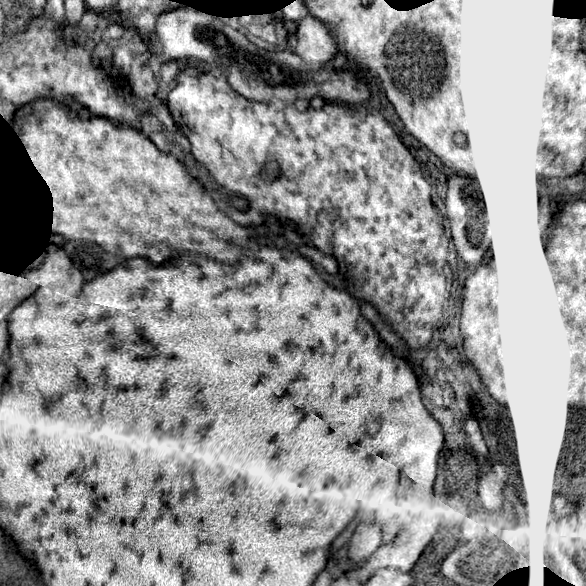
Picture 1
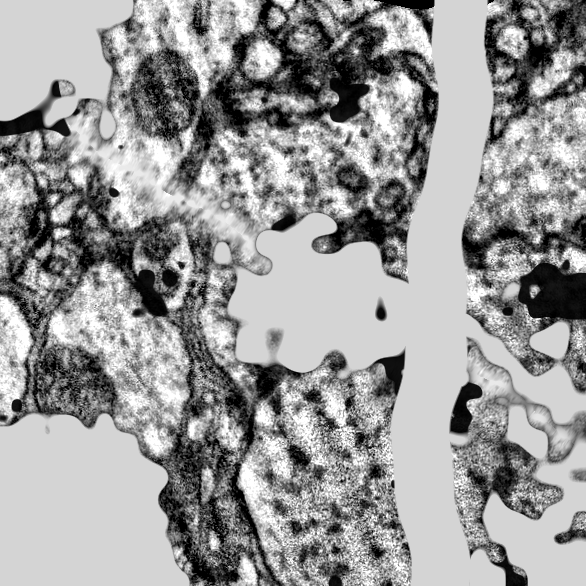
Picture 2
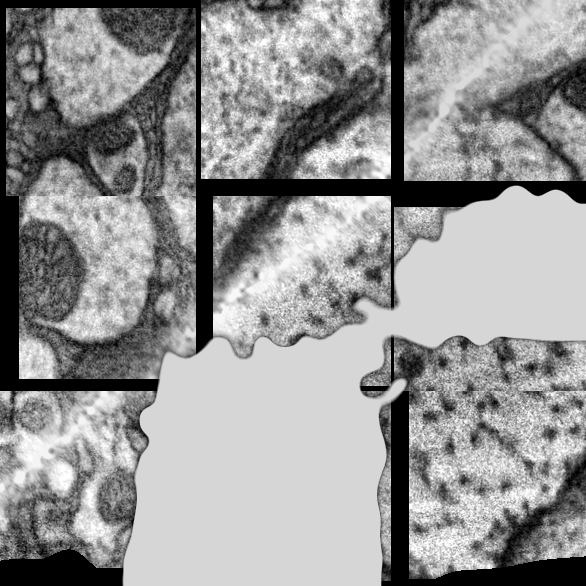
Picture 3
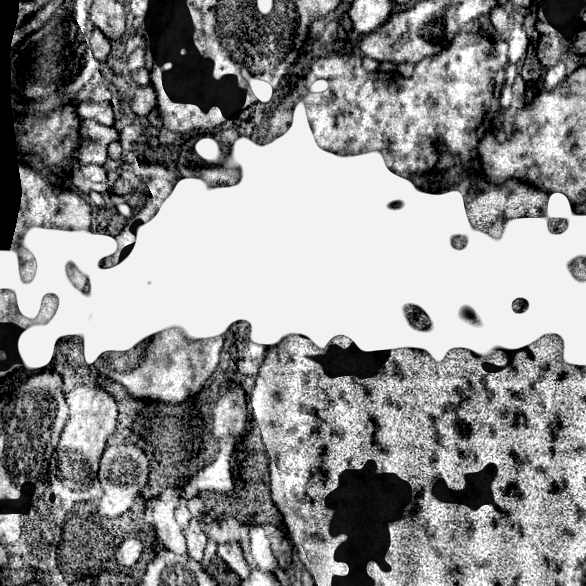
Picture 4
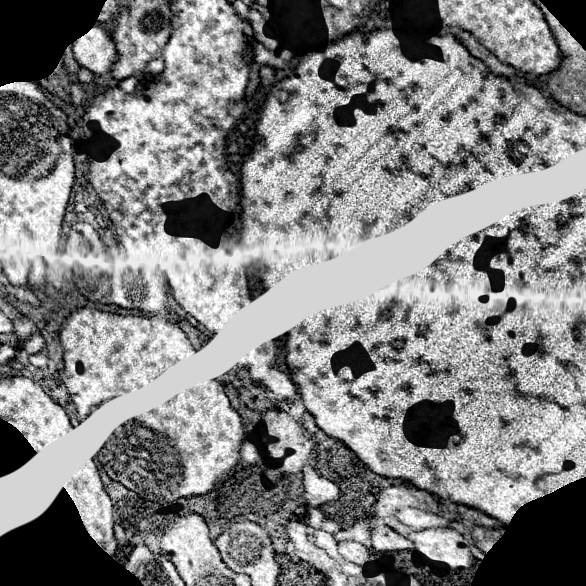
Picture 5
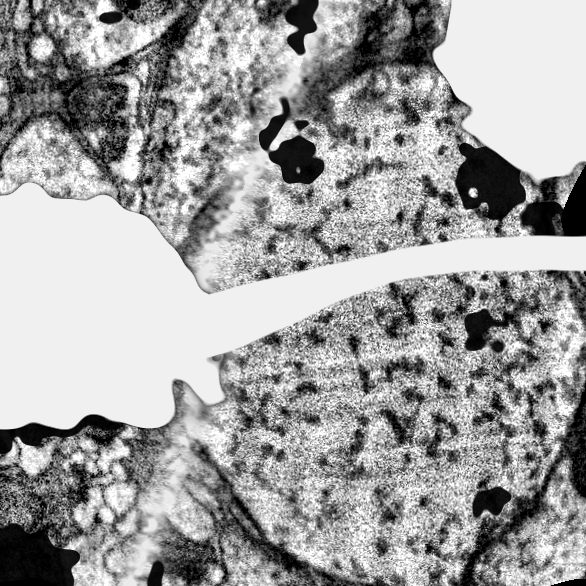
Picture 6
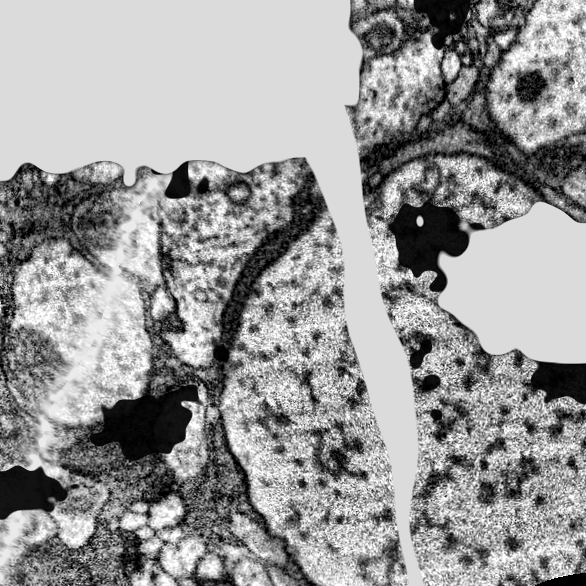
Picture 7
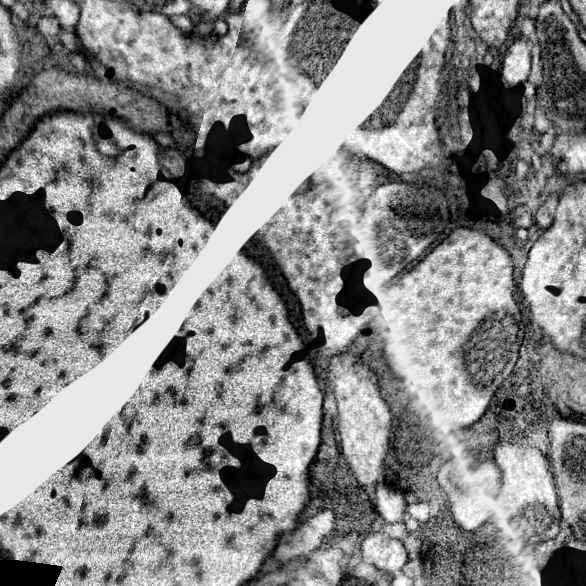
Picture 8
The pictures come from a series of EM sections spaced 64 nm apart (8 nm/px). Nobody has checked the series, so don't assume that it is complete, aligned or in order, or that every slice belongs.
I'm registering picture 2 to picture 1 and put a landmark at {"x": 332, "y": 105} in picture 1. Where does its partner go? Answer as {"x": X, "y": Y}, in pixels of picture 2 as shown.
{"x": 257, "y": 121}

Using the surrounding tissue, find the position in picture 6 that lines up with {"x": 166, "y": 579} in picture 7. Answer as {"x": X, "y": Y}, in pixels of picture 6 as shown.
{"x": 108, "y": 516}

